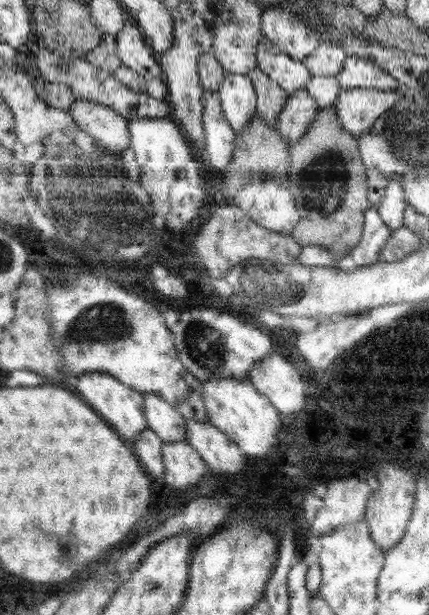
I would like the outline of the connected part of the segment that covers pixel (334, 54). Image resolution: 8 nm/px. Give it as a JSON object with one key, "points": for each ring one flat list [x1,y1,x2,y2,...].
{"points":[[322,40,304,63,312,77,336,77,346,58,346,51,341,46]]}

